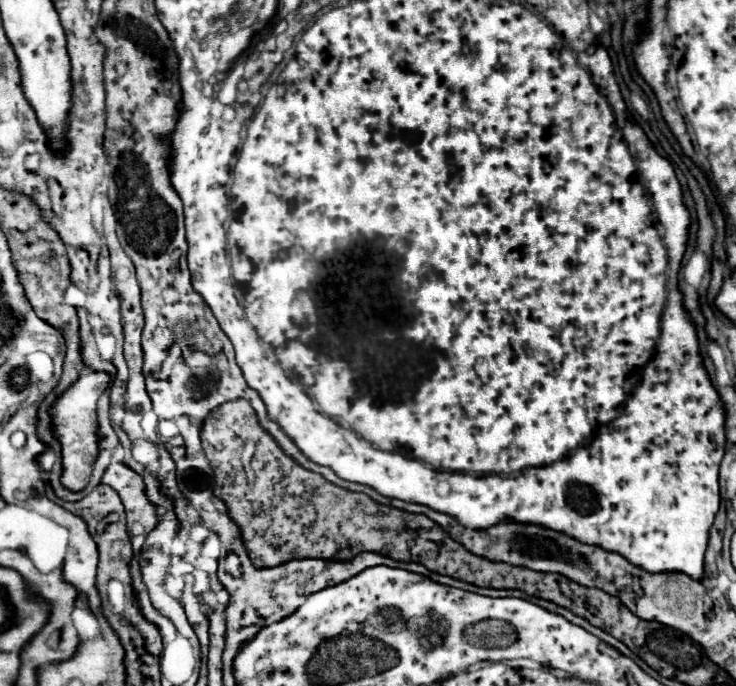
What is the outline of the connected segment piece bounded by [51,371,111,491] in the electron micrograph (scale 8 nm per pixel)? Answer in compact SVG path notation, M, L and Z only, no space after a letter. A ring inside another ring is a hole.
M85 371L81 377L55 401L51 415L53 415L53 425L55 425L55 435L63 445L63 485L67 489L79 491L87 485L91 467L97 455L97 417L95 417L95 403L97 397L111 385L111 377L103 371Z

